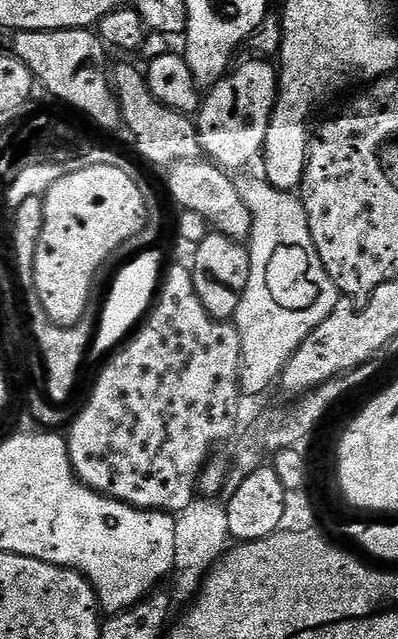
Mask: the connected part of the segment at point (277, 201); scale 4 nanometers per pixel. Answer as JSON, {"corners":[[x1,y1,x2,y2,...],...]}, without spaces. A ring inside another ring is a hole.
{"corners":[[248,173,239,174,235,178,235,189,238,192,238,197,241,198,246,209,250,213,251,219,251,233,248,234,246,245,249,249,250,255,250,273,247,277,246,289,240,295,238,309,234,316,234,326,238,337,240,338,241,353,240,353,240,389,245,396,260,395,268,386,275,384,279,380,281,372,284,371,285,365,293,353,298,349,298,345,302,345,302,341,306,341,306,337,310,337,310,333,318,325,322,325,322,321,326,321,326,317,330,317,330,313,337,310,340,301,340,294,337,287,330,281,329,274,326,273,325,267,322,265,321,257,317,253,316,246,313,243,313,238,310,237,309,221,306,218,306,209,303,202,295,192,288,192,279,190,276,187,269,185,268,181,261,176,252,177,244,175]]}

